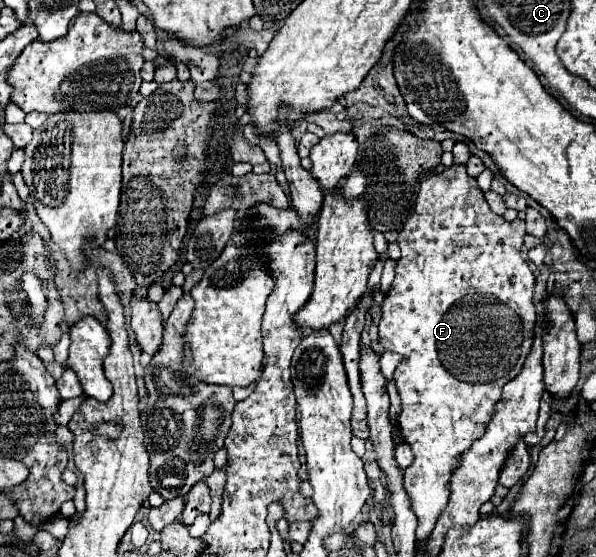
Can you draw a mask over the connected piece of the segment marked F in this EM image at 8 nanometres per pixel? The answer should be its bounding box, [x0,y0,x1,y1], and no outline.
[379,165,537,541]

